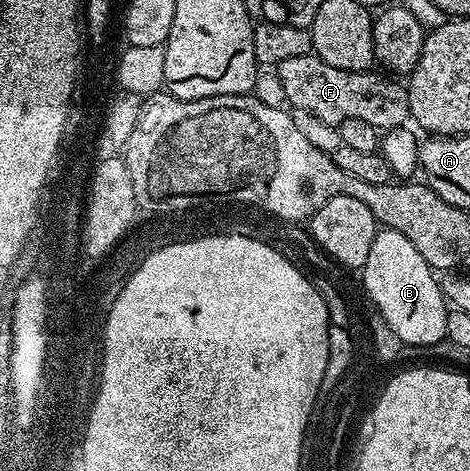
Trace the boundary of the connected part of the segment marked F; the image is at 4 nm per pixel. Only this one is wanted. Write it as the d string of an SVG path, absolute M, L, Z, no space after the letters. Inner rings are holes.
M317 54L285 58L276 65L278 84L286 95L285 103L291 109L299 108L315 116L322 124L341 126L348 118L360 118L368 122L368 126L379 130L401 128L410 120L410 93L407 85L397 84L397 79L381 71L374 71L340 70L340 66L328 66L328 62L321 60Z

